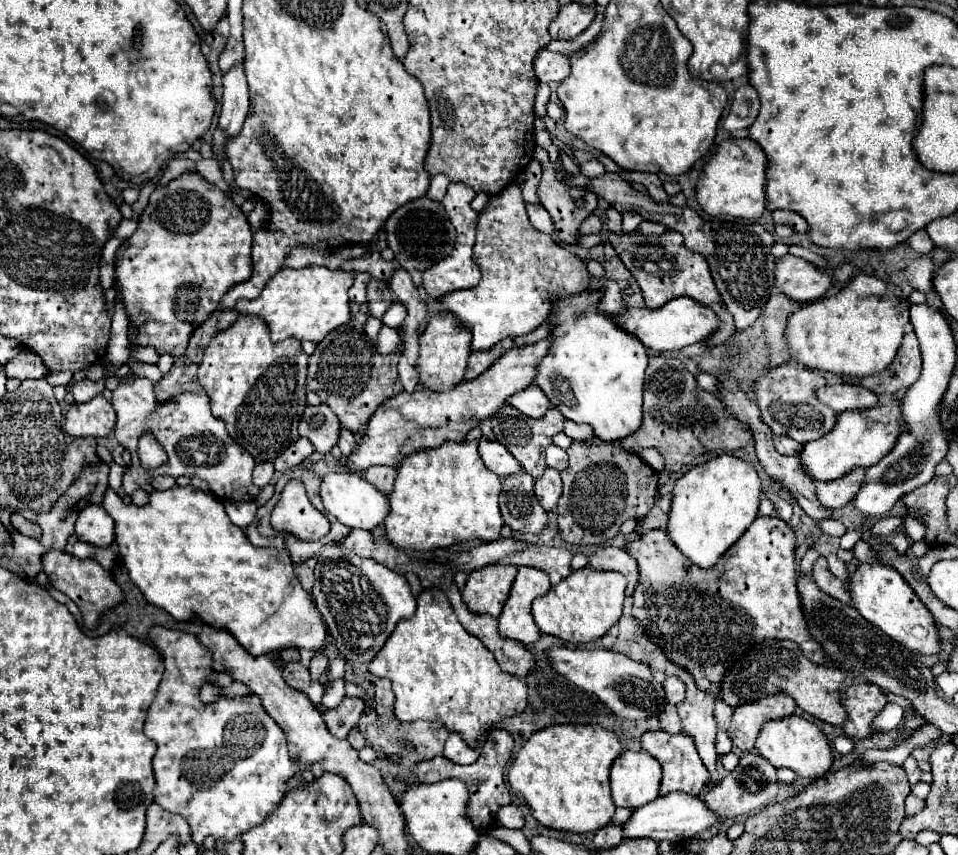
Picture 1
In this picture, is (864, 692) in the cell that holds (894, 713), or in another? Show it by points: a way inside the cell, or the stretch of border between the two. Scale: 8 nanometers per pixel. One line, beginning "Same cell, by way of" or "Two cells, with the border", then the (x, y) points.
Two cells, with the border (872, 736), (870, 730), (872, 727), (871, 723), (883, 710), (887, 702)

